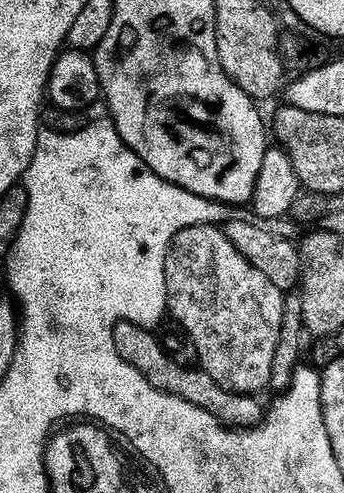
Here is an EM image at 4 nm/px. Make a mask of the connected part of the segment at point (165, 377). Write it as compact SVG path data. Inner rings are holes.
M122 323L116 325L116 345L127 364L132 364L146 377L158 390L162 390L171 396L177 396L214 413L224 424L237 428L254 428L264 423L266 419L266 407L256 394L235 392L233 388L227 388L221 384L211 372L201 370L199 367L187 368L179 364L166 349L160 345L155 331L142 328L138 324Z

